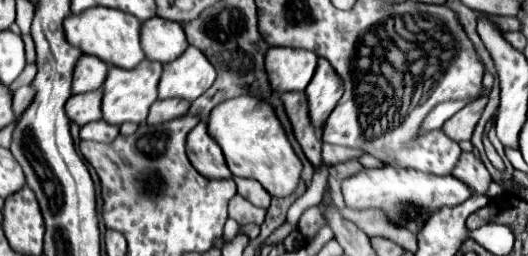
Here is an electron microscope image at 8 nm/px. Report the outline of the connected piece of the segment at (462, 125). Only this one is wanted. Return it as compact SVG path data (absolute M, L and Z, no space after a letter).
M482 97L465 106L463 110L459 110L453 118L449 118L445 124L443 124L443 132L453 138L455 142L461 142L461 140L471 140L471 134L483 114L483 108L487 104L488 98Z

